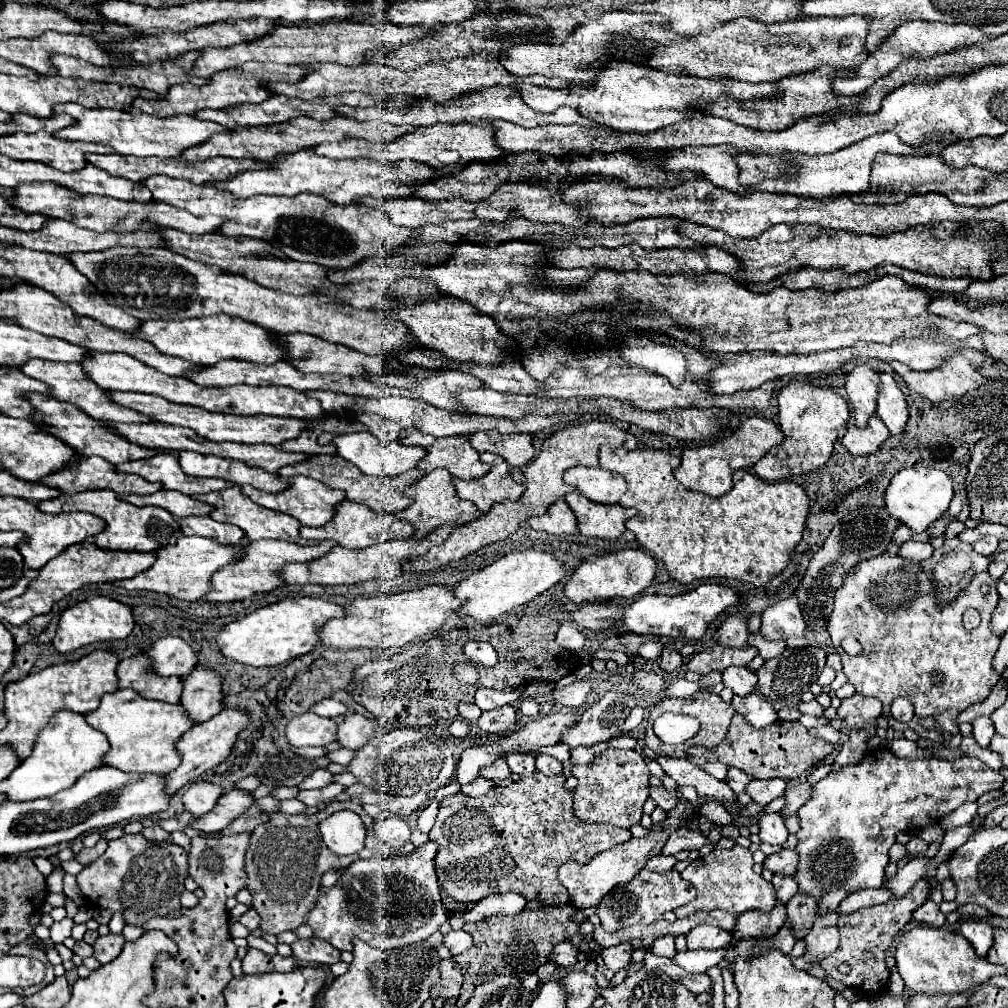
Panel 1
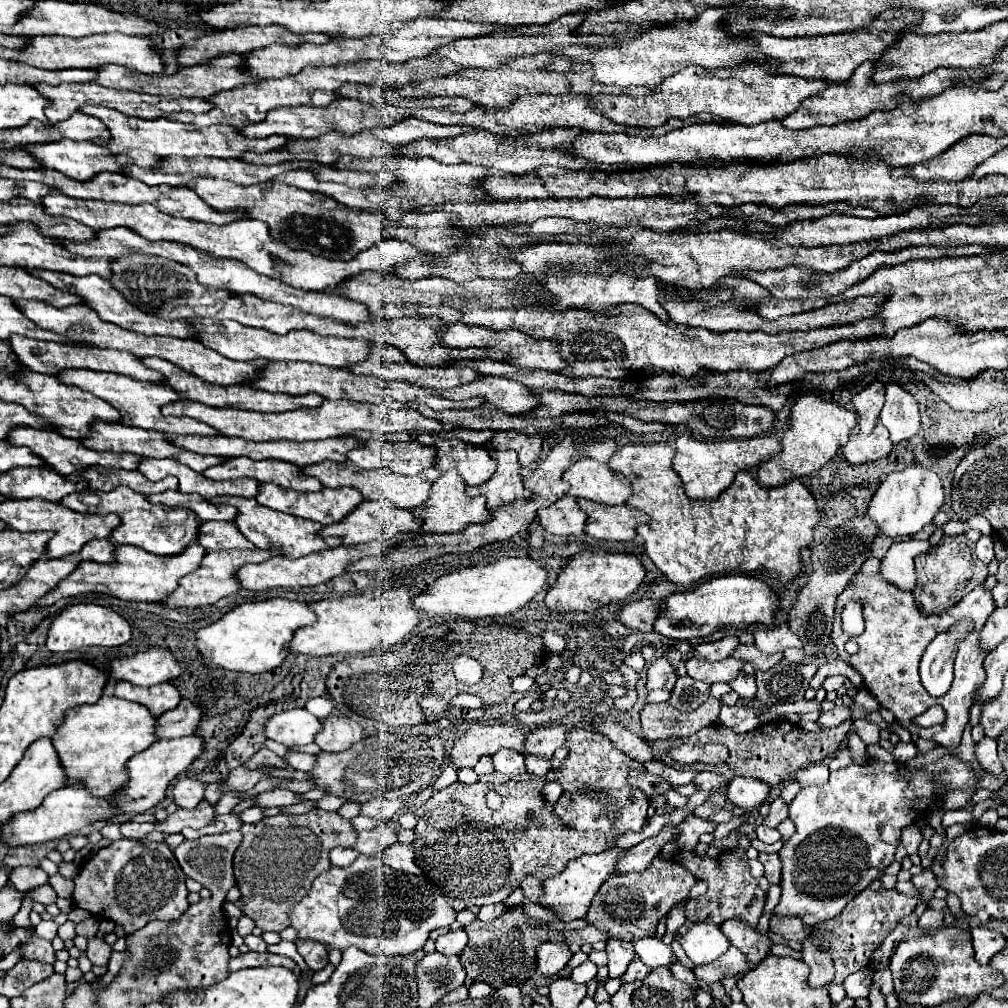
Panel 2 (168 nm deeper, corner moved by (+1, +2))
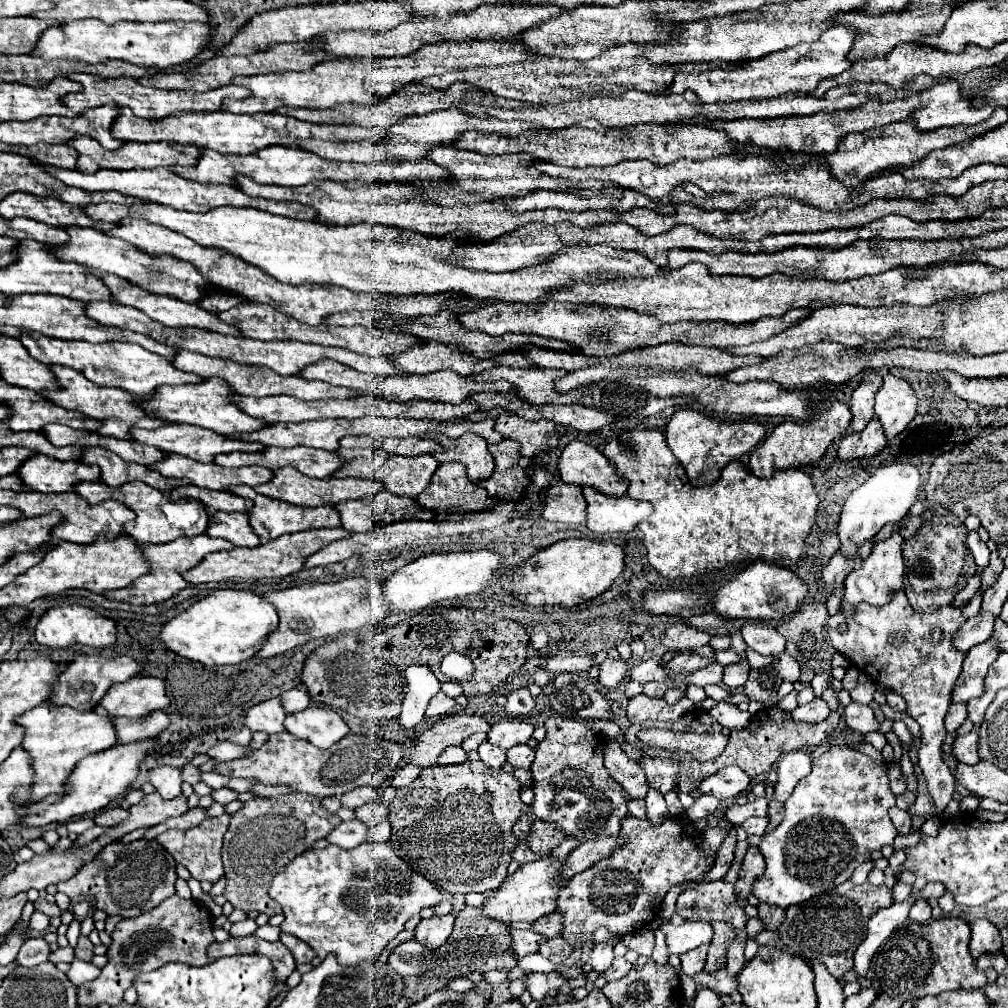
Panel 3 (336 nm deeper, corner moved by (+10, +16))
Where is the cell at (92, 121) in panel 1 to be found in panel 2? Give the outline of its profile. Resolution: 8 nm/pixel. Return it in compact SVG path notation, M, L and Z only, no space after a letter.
M82 106L84 114L96 116L104 122L104 126L110 132L108 140L98 140L106 150L114 154L126 154L132 148L148 150L158 156L182 156L182 158L194 158L194 156L214 156L214 158L240 158L242 152L254 150L254 152L268 152L282 148L286 144L286 136L268 136L264 140L248 140L244 138L236 128L232 126L210 126L210 128L196 128L194 124L184 124L184 122L172 122L166 118L156 118L156 120L144 120L144 118L134 118L126 116L118 110L104 108L104 106Z

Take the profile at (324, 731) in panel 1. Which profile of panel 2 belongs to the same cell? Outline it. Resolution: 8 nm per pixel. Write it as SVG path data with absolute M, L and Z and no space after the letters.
M306 708L284 710L266 722L266 736L284 746L304 746L322 732L322 722Z

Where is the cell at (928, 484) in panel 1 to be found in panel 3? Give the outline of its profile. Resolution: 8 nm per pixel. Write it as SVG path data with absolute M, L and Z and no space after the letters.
M889 462L889 464L881 464L869 478L865 484L861 484L843 504L841 516L839 516L839 524L837 524L837 538L841 542L839 552L851 560L859 556L859 546L865 540L871 540L877 536L877 532L881 530L881 526L885 524L895 524L901 522L909 508L913 506L913 502L919 496L919 488L921 488L921 474L919 470L909 464L909 462Z

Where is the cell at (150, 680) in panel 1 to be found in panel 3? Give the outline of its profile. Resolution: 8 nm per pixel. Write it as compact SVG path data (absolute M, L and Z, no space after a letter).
M135 676L109 688L109 692L101 698L101 706L109 712L109 716L139 718L155 710L165 710L169 706L169 698L159 678Z

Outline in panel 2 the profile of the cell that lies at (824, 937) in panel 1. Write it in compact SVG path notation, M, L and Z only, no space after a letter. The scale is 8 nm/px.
M806 938L802 954L804 954L802 960L810 966L808 984L810 986L828 986L832 982L832 978L834 978L834 964L832 964L830 952L814 946L812 940Z

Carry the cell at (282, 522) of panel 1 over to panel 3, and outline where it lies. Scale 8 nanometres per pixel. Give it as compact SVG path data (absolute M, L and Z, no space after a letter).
M237 486L237 488L229 488L229 490L237 496L241 496L241 498L253 498L255 506L249 510L249 518L251 518L251 526L253 526L255 534L263 542L279 538L281 534L291 534L291 532L301 532L301 530L311 530L311 528L337 528L337 526L341 526L339 512L333 506L301 508L301 506L293 506L289 502L279 502L279 500L273 500L273 498L265 498L265 496L257 494L251 486Z

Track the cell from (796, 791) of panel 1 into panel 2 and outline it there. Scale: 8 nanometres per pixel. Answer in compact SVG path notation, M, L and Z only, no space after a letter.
M776 798L772 804L770 804L770 814L766 816L764 824L770 826L770 828L776 828L782 820L788 818L788 804L782 800L782 798Z

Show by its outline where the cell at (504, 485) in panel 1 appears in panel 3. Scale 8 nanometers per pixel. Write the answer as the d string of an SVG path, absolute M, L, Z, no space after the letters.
M503 440L499 444L491 444L489 452L495 458L495 472L479 486L483 486L489 496L505 500L521 500L525 496L529 476L525 468L519 464L521 460L519 442Z

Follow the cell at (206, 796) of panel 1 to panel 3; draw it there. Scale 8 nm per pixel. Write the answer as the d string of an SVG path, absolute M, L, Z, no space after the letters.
M157 766L149 772L149 782L161 796L165 796L165 800L177 798L181 794L181 770L179 768Z

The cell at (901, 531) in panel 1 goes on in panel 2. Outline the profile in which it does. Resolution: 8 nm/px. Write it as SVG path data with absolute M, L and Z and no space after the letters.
M880 534L880 536L874 540L872 548L870 548L870 556L878 556L878 558L882 558L894 542L908 541L911 538L911 536L888 538L888 536L882 536L882 534Z

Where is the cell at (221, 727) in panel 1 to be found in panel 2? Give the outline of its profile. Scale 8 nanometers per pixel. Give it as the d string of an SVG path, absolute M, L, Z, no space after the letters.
M190 734L174 740L158 740L154 746L146 748L142 754L136 754L128 762L130 782L126 788L120 788L114 796L122 798L122 812L126 814L142 814L166 798L166 790L176 776L186 772L186 768L204 752L204 738L200 734Z

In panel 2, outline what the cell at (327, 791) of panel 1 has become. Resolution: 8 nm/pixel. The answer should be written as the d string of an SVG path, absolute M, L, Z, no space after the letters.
M276 788L276 790L268 790L268 792L262 792L258 794L256 798L256 804L264 806L264 808L270 808L270 806L290 806L290 804L300 804L304 802L302 794L298 792L292 792L292 790L286 790L286 788Z

